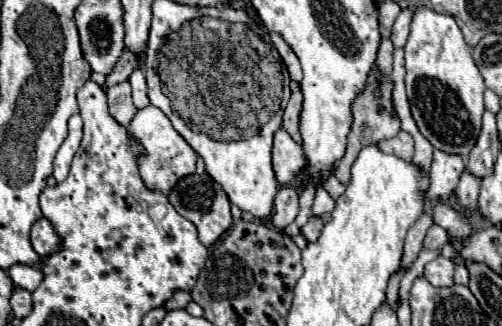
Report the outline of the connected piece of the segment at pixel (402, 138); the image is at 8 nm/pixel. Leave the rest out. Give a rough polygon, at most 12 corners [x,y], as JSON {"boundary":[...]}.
{"boundary":[[399,131],[393,139],[377,143],[383,153],[411,161],[413,137]]}

